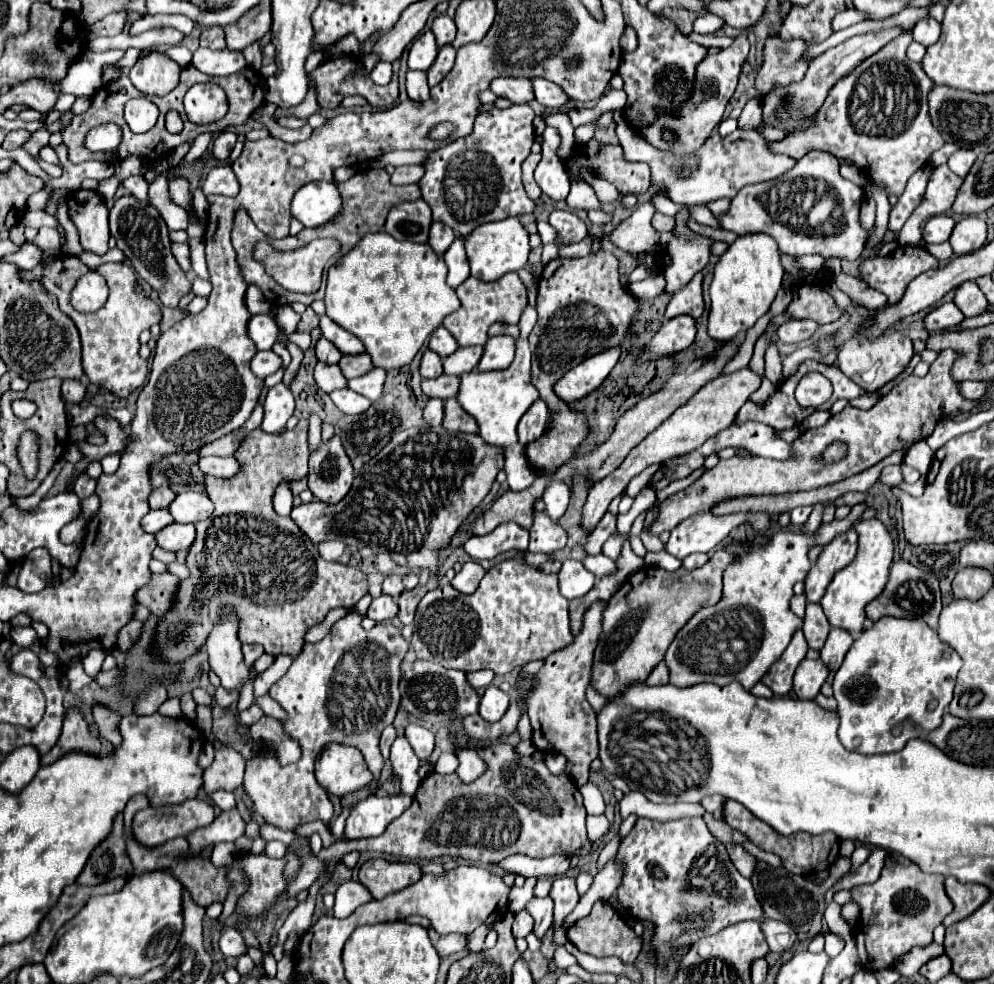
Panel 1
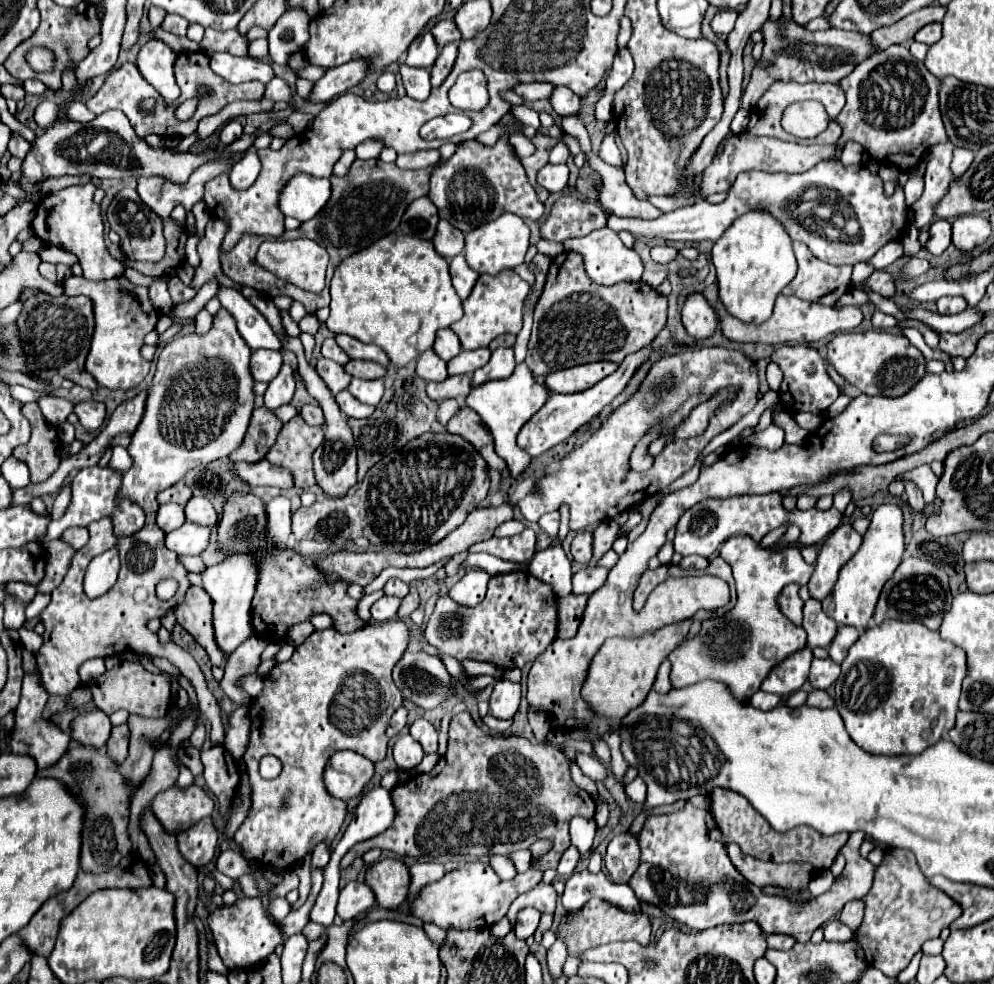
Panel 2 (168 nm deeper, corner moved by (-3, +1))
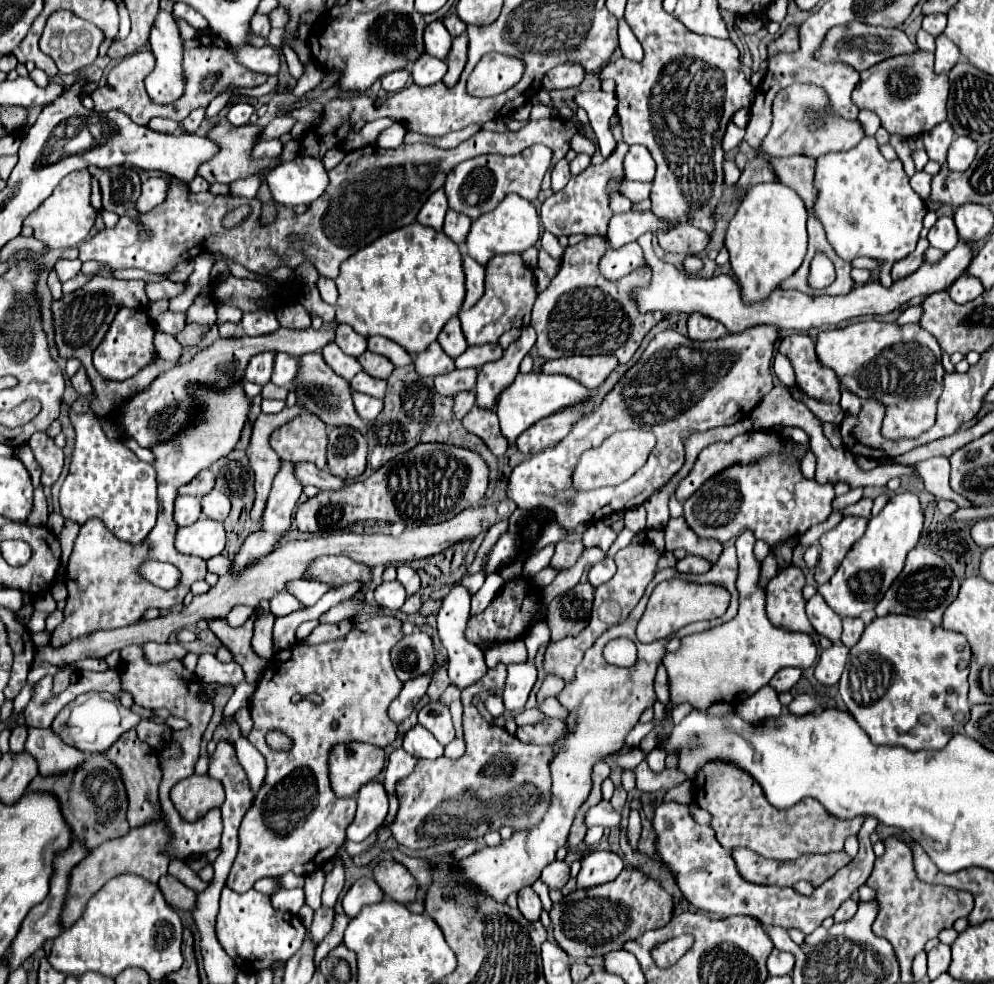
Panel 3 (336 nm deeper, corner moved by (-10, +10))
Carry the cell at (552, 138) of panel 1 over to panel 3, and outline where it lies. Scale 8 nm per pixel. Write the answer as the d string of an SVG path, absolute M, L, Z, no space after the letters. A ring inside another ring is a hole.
M561 160L555 164L553 172L551 172L551 190L553 192L559 192L567 186L571 174L569 174L569 162L567 160Z

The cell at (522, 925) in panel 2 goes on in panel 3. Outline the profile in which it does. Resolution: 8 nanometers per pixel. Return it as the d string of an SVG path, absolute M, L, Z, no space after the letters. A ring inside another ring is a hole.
M525 886L523 890L519 890L519 894L517 894L517 906L519 906L519 910L523 912L525 918L531 918L531 922L539 920L539 914L543 910L541 900L539 900L537 892L531 886Z

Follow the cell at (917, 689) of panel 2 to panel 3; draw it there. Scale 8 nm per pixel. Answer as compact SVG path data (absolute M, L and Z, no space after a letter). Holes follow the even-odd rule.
M887 614L875 618L861 640L851 648L843 676L839 680L841 698L849 714L859 722L859 726L869 734L875 744L903 746L911 752L917 750L939 750L961 732L969 722L969 700L967 700L967 674L969 674L969 642L959 632L947 632L941 626L933 626L927 620L905 616L905 614Z

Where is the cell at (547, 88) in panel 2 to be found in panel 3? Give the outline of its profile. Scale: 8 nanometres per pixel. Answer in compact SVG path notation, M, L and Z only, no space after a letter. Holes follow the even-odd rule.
M559 64L547 72L547 78L543 78L543 88L545 90L571 88L579 86L583 78L585 78L585 68L581 64Z

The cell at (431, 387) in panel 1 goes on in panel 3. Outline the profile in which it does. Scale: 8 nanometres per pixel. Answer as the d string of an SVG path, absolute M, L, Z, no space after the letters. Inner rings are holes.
M467 368L467 370L453 370L449 374L437 376L435 378L435 390L441 396L457 396L459 392L471 390L477 380L477 370Z

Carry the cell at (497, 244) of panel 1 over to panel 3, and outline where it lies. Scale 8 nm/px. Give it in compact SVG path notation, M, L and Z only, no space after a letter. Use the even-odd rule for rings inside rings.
M507 194L495 210L473 220L465 246L467 246L467 254L473 260L477 260L479 264L485 264L495 254L511 254L511 252L521 254L523 250L535 246L539 236L541 236L541 222L535 206L517 194Z

